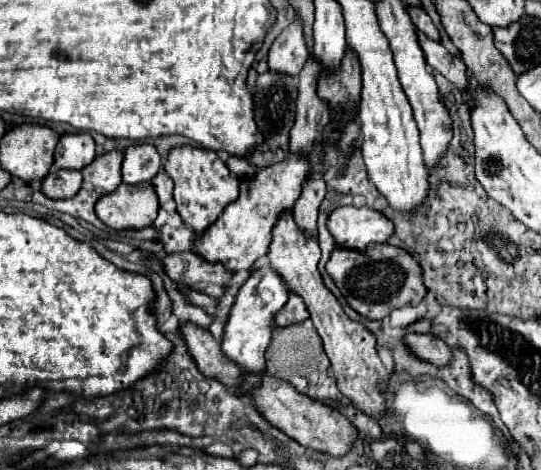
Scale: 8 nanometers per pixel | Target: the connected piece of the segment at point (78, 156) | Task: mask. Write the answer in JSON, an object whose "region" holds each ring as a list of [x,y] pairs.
{"region":[[[89,133],[61,135],[55,149],[57,169],[77,169],[81,171],[95,159],[95,141]]]}

